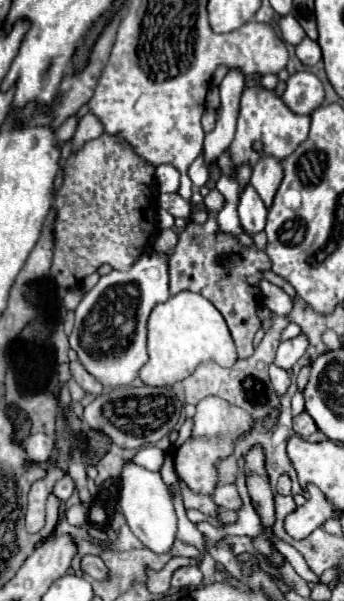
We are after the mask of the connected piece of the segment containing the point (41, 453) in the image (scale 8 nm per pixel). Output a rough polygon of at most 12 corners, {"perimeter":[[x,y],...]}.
{"perimeter":[[30,434],[24,442],[30,460],[44,464],[54,452],[54,438]]}

